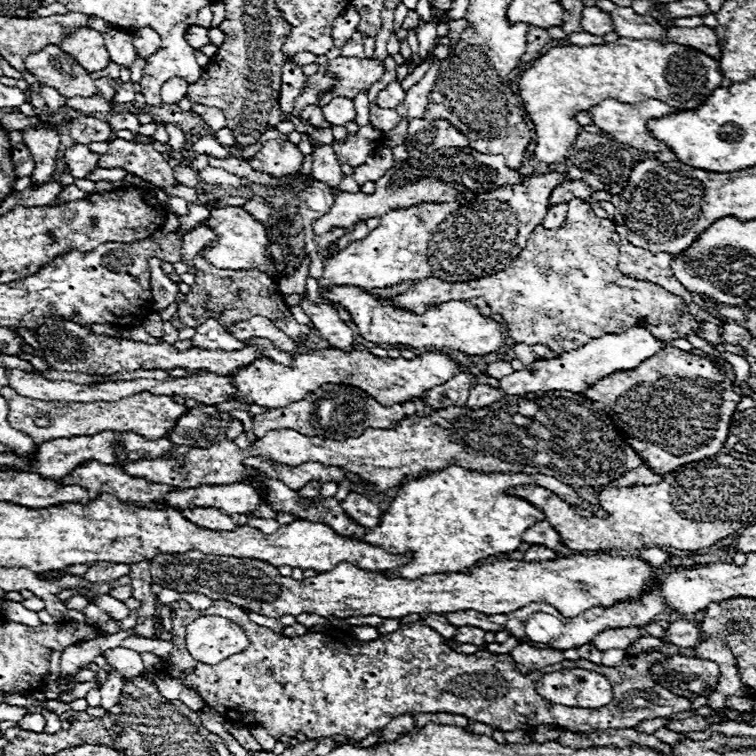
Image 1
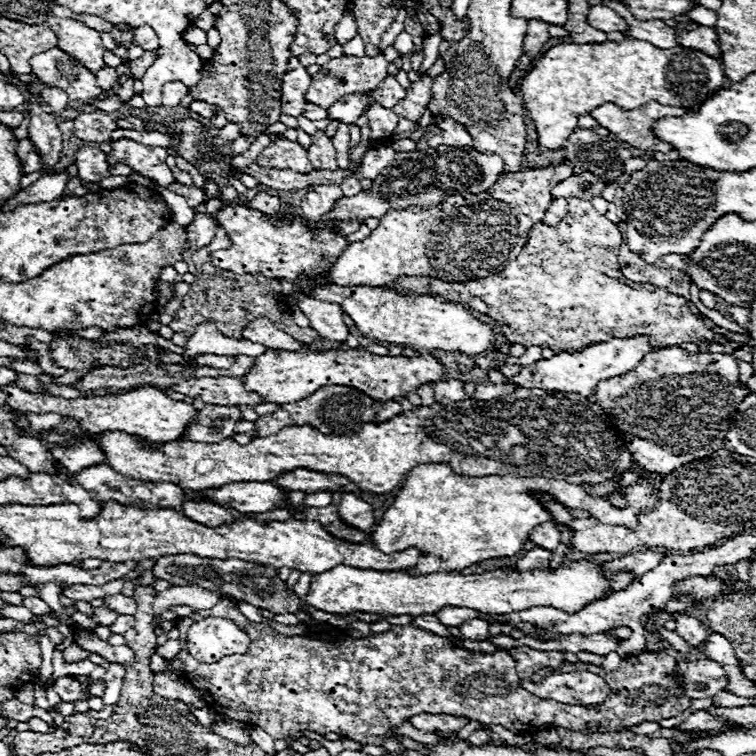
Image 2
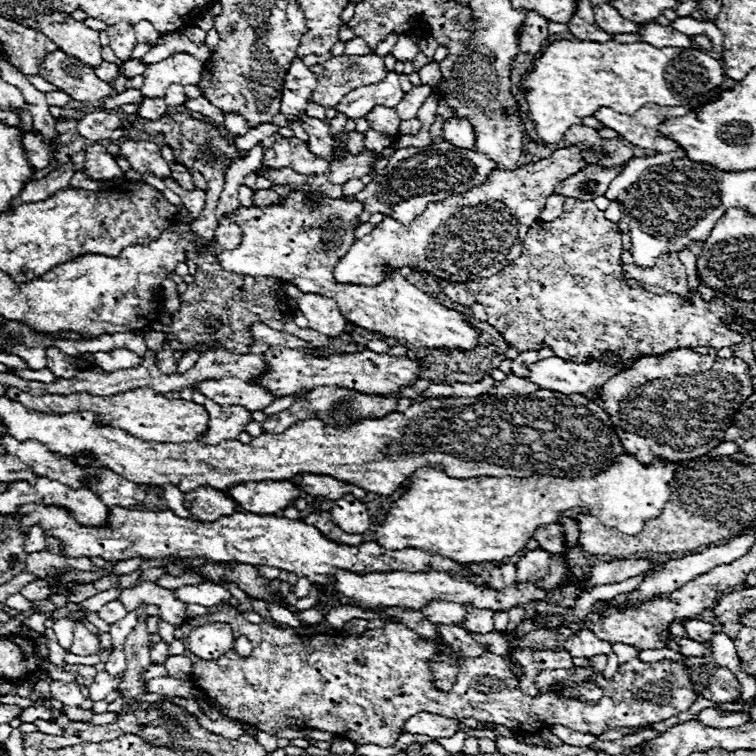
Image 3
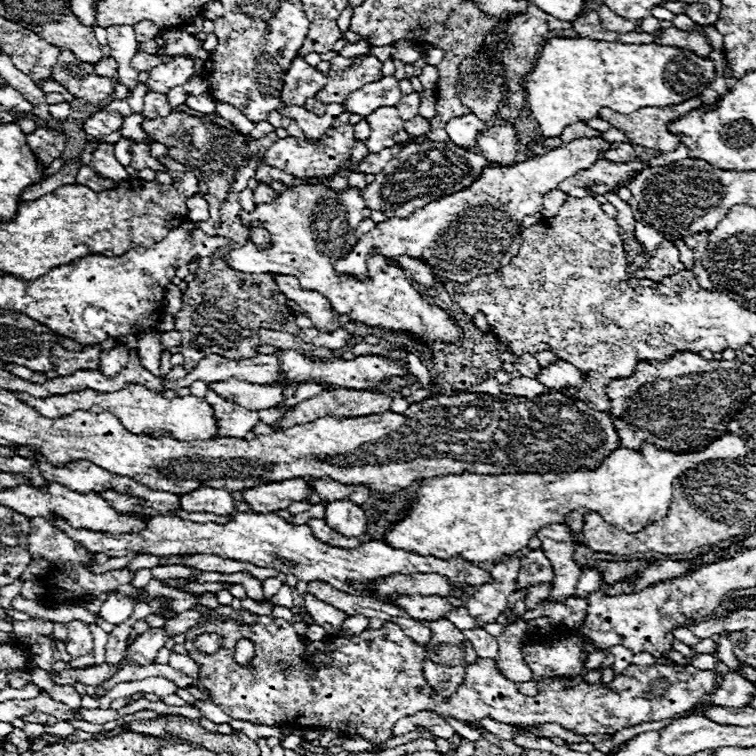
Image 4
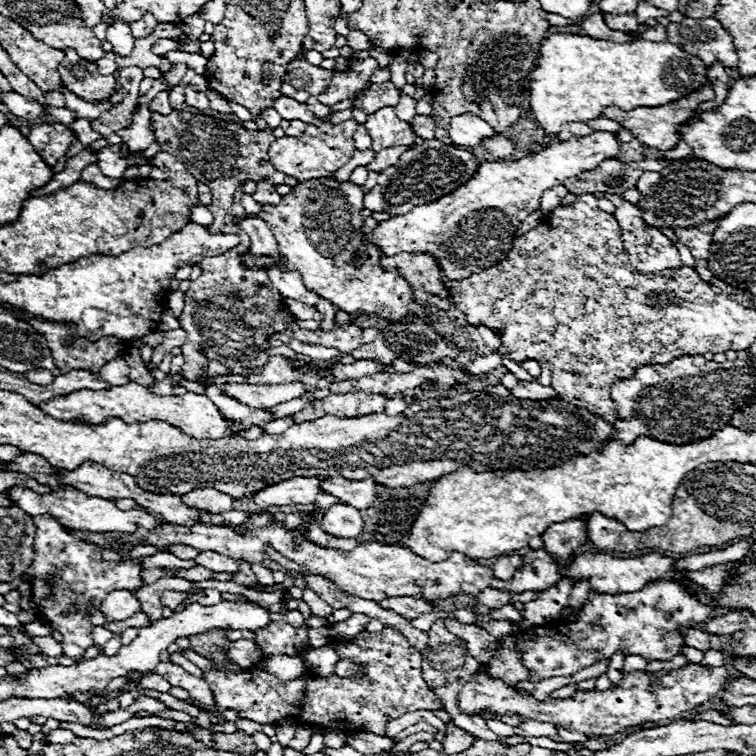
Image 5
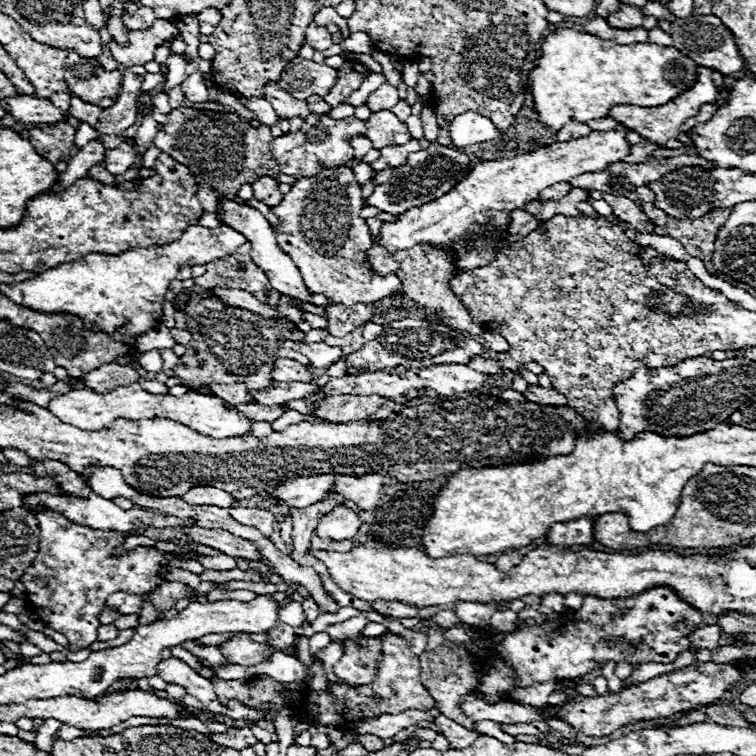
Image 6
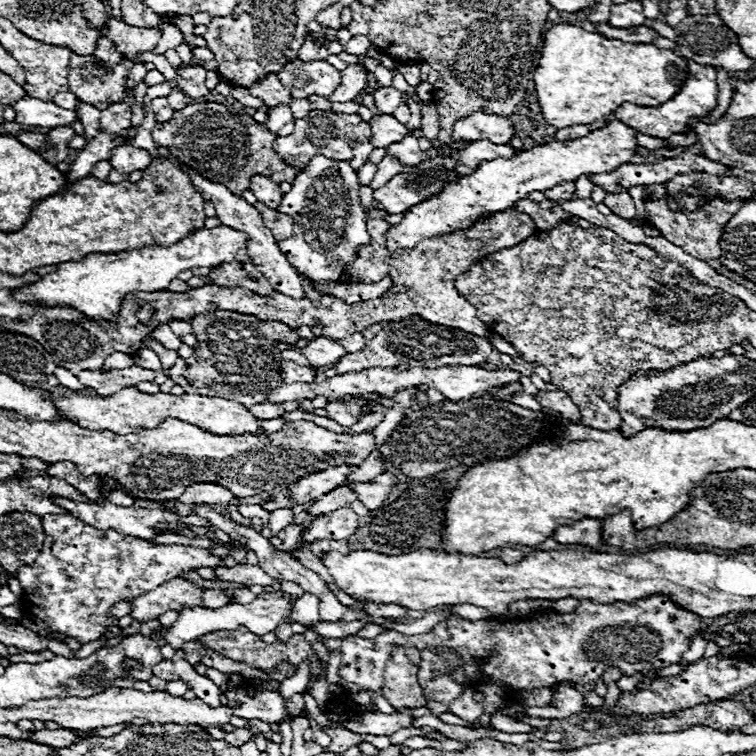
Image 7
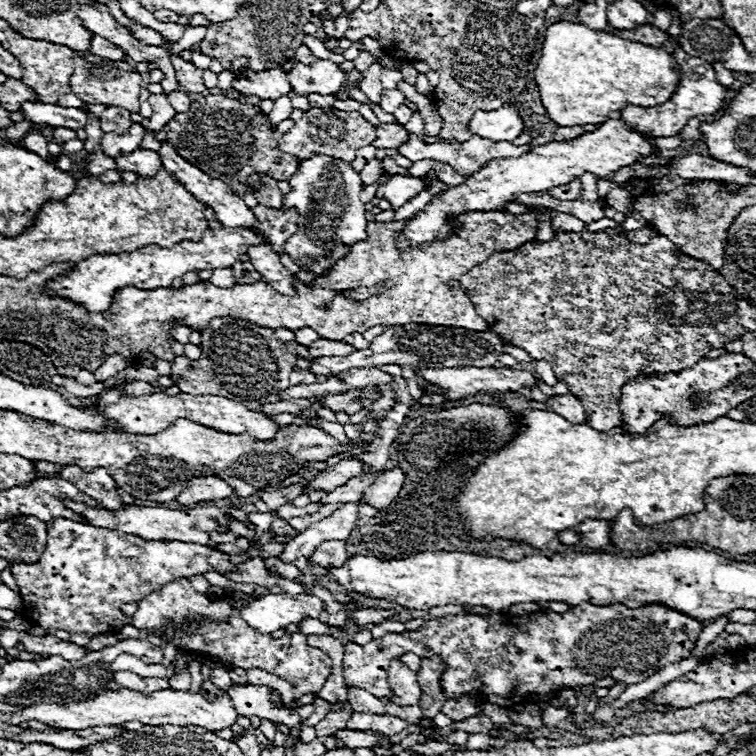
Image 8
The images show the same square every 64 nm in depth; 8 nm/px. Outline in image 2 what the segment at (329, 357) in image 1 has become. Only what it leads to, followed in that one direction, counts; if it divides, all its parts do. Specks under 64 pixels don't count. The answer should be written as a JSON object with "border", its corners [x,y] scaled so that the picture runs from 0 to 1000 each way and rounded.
{"border":[[[354,460],[339,474],[336,487],[320,505],[336,519],[347,519],[352,532],[381,534],[399,529],[426,511],[463,511],[497,529],[534,526],[556,508],[571,505],[587,495],[585,481],[571,471],[500,471],[487,463],[437,463],[437,466],[381,466]]]}

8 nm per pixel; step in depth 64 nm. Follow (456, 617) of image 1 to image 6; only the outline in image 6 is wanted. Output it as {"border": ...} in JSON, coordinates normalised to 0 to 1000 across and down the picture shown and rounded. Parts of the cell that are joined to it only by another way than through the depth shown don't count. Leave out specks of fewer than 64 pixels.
{"border":[[[500,794],[500,796],[492,796],[489,799],[495,810],[500,812],[511,812],[511,815],[521,815],[521,817],[545,817],[550,815],[553,804],[548,802],[540,802],[540,799],[526,799],[526,796],[508,796],[508,794]]]}

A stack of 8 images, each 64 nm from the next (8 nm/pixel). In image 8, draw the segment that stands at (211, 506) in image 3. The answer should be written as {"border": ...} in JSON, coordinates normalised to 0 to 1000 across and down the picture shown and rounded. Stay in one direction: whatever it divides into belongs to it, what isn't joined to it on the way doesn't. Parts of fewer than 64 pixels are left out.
{"border":[[[257,630],[243,640],[243,648],[235,653],[235,664],[243,669],[251,667],[262,667],[262,664],[272,664],[272,661],[294,661],[294,659],[304,659],[310,653],[307,643],[299,640],[294,632],[288,630]]]}

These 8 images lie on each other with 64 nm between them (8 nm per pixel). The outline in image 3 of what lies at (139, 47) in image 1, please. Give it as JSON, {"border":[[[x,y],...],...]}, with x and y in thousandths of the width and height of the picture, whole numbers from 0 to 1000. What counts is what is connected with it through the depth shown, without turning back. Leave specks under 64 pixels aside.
{"border":[[[183,29],[183,32],[177,32],[177,42],[180,42],[180,53],[185,58],[201,58],[201,61],[206,61],[206,56],[212,50],[212,45],[206,42],[206,37],[198,29]]]}

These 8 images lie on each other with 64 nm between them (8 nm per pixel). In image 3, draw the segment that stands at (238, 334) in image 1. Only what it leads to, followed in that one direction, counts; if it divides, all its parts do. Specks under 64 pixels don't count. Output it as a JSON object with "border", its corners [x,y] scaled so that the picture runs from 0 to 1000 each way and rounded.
{"border":[[[339,426],[339,429],[331,434],[331,439],[333,439],[336,450],[352,452],[352,455],[357,455],[357,458],[397,460],[397,463],[402,463],[402,460],[413,460],[410,452],[402,452],[402,450],[386,444],[386,442],[378,442],[378,439],[368,439],[368,437],[362,437],[362,434],[357,434],[357,431],[347,429],[347,426]]]}

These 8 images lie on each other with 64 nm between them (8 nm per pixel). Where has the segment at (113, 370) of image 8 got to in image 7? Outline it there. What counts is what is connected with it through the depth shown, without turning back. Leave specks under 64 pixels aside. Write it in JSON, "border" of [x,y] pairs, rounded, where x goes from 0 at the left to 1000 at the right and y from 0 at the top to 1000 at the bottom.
{"border":[[[151,466],[148,471],[143,471],[138,476],[135,489],[138,492],[146,492],[146,489],[159,489],[159,487],[172,487],[172,484],[177,484],[177,474],[175,471],[161,468],[161,466]]]}

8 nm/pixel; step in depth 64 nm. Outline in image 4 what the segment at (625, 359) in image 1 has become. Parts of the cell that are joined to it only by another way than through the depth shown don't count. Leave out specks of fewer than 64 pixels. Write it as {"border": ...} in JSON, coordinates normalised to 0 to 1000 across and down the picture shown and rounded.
{"border":[[[735,476],[725,487],[714,489],[712,503],[717,503],[717,508],[722,508],[722,513],[735,516],[735,513],[743,513],[746,508],[754,508],[754,511],[770,508],[767,497],[770,497],[770,492],[765,492],[765,487],[759,487],[757,481]]]}

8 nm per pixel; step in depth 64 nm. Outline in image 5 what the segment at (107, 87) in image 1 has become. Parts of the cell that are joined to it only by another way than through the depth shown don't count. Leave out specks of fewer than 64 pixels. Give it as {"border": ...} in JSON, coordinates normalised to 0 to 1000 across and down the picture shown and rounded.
{"border":[[[140,69],[127,85],[130,85],[132,95],[153,95],[156,93],[156,85],[151,82],[151,71],[148,69]]]}

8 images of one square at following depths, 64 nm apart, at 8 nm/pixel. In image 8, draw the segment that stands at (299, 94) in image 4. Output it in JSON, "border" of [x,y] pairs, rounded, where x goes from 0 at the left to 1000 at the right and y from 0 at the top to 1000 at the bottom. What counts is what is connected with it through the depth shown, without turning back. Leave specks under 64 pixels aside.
{"border":[[[421,79],[410,87],[394,85],[378,98],[392,124],[444,124],[458,98],[439,79]]]}

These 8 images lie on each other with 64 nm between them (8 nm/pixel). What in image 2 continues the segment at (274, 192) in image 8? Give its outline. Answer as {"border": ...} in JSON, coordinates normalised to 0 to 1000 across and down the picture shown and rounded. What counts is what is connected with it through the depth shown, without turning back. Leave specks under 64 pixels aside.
{"border":[[[341,254],[331,267],[328,267],[331,275],[336,278],[344,278],[344,280],[352,280],[357,286],[362,286],[368,278],[370,278],[370,262],[365,259],[357,259],[352,254]]]}

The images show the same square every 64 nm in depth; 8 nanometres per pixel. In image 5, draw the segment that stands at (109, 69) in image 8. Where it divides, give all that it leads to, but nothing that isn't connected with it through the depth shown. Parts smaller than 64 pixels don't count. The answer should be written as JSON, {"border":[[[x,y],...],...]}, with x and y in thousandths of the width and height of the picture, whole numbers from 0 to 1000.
{"border":[[[87,66],[87,79],[82,79],[77,90],[87,119],[98,122],[103,130],[114,135],[130,135],[146,130],[153,122],[156,103],[153,98],[135,101],[130,95],[127,82],[116,82],[103,77],[98,66]]]}

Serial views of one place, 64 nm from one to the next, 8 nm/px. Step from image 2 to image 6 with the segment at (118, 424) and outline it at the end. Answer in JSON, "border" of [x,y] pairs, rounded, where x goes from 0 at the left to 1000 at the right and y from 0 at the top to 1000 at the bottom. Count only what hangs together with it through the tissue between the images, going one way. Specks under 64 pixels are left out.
{"border":[[[183,505],[172,511],[159,511],[143,521],[130,521],[124,516],[108,513],[108,516],[93,516],[90,521],[74,524],[66,529],[63,542],[77,550],[82,558],[93,558],[108,569],[138,569],[151,561],[153,553],[164,556],[209,556],[209,553],[225,553],[235,556],[259,571],[270,577],[283,577],[283,579],[302,579],[302,577],[320,577],[333,569],[333,556],[328,556],[323,548],[317,548],[312,540],[302,537],[294,526],[286,524],[272,524],[272,521],[259,521],[259,519],[246,519],[243,524],[233,526],[225,521],[198,521],[185,513]]]}

